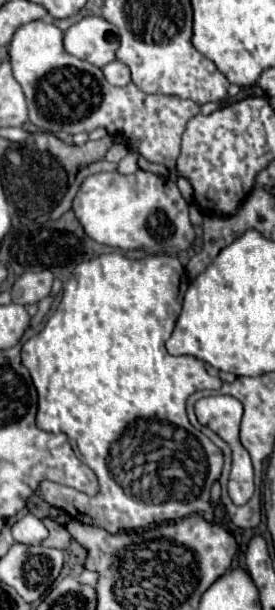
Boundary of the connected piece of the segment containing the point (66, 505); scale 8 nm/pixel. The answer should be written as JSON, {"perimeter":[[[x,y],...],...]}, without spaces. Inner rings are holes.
{"perimeter":[[[109,252],[109,254],[101,254],[97,258],[91,258],[87,262],[77,264],[77,268],[73,270],[73,274],[69,276],[69,280],[63,286],[63,296],[61,302],[57,306],[57,310],[53,312],[53,316],[47,320],[47,324],[43,326],[43,330],[29,338],[23,348],[21,348],[21,360],[23,366],[27,366],[27,370],[31,372],[33,384],[37,388],[37,426],[45,432],[53,432],[53,434],[67,434],[69,442],[75,446],[77,456],[83,464],[87,464],[99,478],[99,492],[95,496],[87,496],[83,492],[45,492],[45,480],[39,484],[39,494],[41,498],[55,506],[61,508],[65,512],[71,514],[71,518],[75,518],[75,514],[79,514],[81,522],[91,522],[95,526],[101,526],[105,530],[111,530],[111,534],[119,532],[119,530],[139,530],[139,528],[147,528],[153,522],[167,522],[167,520],[175,520],[175,518],[183,518],[187,514],[193,512],[203,512],[211,506],[209,502],[209,490],[213,480],[217,480],[221,476],[221,466],[223,466],[223,454],[221,450],[205,436],[201,434],[197,428],[193,428],[187,420],[187,412],[185,412],[185,402],[187,398],[195,392],[195,390],[203,390],[203,388],[221,388],[221,380],[215,376],[209,376],[205,370],[205,362],[193,358],[193,356],[171,356],[165,350],[165,342],[169,338],[169,334],[173,332],[175,320],[179,316],[181,310],[181,278],[185,278],[185,268],[181,266],[181,262],[175,256],[147,256],[141,260],[133,260],[133,258],[125,258],[117,252]]]}

